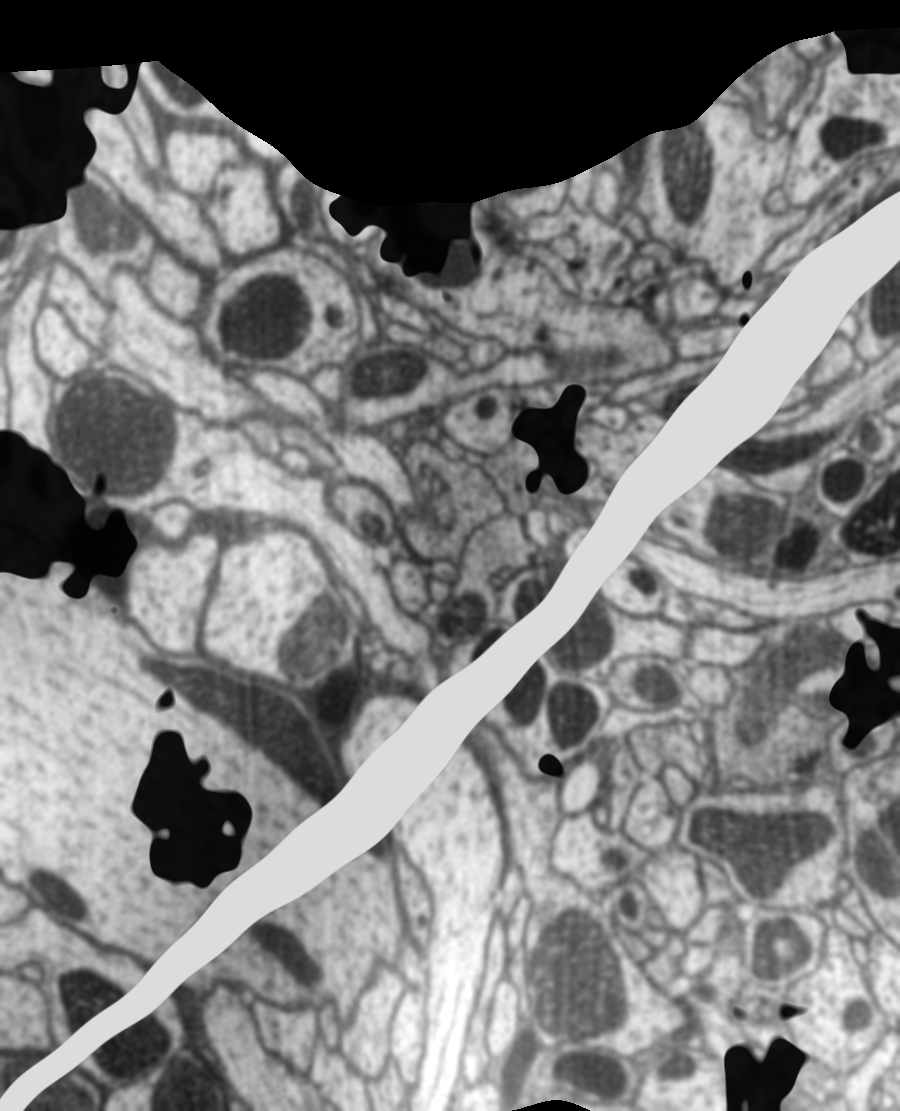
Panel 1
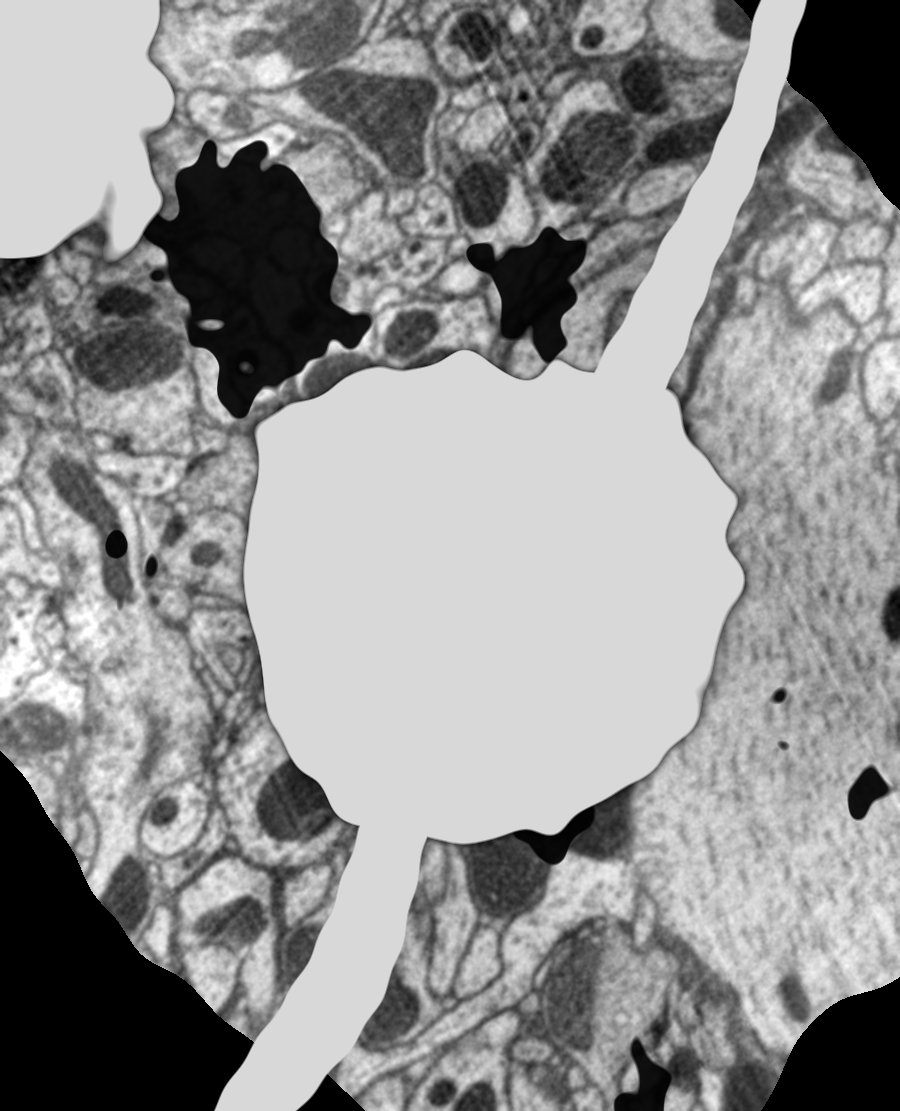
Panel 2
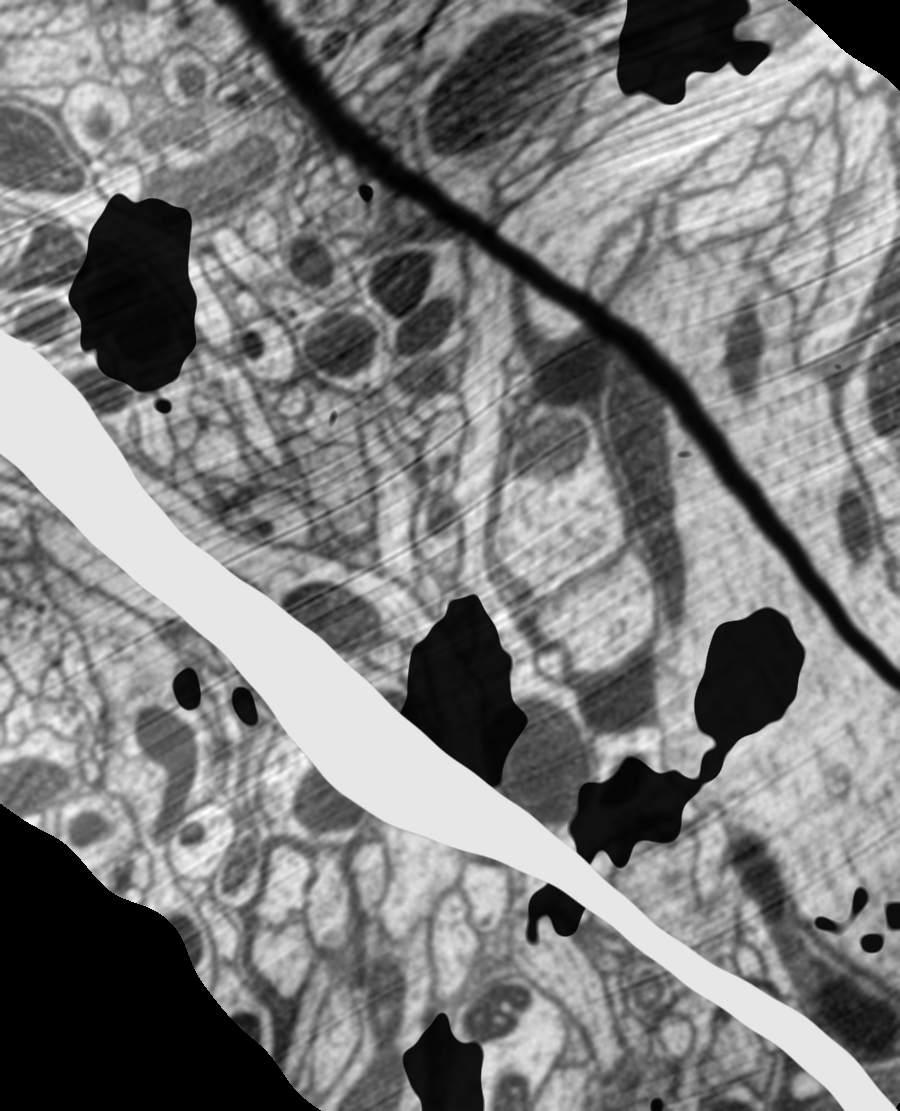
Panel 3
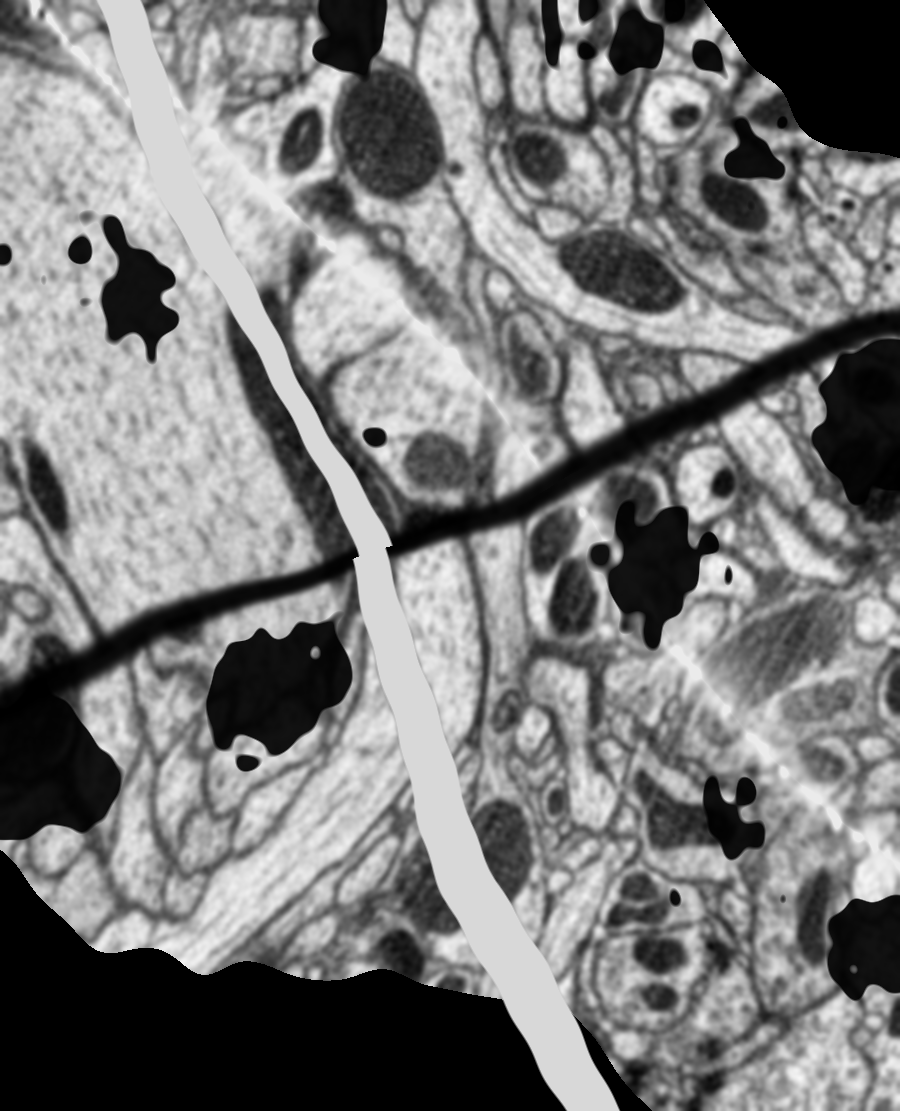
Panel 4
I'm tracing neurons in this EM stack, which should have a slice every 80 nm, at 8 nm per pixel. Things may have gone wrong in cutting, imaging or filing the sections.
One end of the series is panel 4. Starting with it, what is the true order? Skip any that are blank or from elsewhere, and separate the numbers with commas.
4, 3, 1, 2

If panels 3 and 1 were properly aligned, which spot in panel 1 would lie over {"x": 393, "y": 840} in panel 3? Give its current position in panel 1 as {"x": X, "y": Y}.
{"x": 174, "y": 332}

